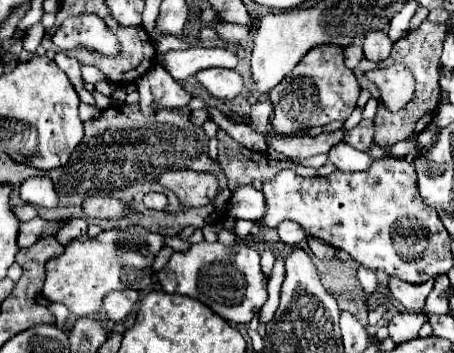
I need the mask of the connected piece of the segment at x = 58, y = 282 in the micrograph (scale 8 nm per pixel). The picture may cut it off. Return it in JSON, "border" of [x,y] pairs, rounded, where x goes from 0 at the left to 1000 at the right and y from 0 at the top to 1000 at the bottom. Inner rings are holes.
{"border":[[[284,640],[275,652],[249,646],[222,657],[214,674],[178,669],[143,691],[139,720],[99,748],[99,805],[90,839],[108,856],[130,856],[152,873],[161,895],[192,895],[222,873],[222,850],[244,822],[293,816],[324,827],[341,810],[333,742],[359,697],[359,669],[319,652],[315,640]]]}

